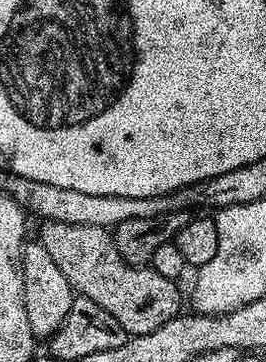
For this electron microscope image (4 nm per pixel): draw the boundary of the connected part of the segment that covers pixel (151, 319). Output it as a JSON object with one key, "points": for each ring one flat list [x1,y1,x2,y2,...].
{"points":[[51,219,41,224,37,242,48,249,52,261,60,265,60,273,68,277,70,288,81,298,96,301,100,309,108,309,120,321,127,336,152,333,183,310,182,291,179,284,168,277,160,277,153,266,129,267,120,257,114,236,105,227,92,225,64,225]]}

